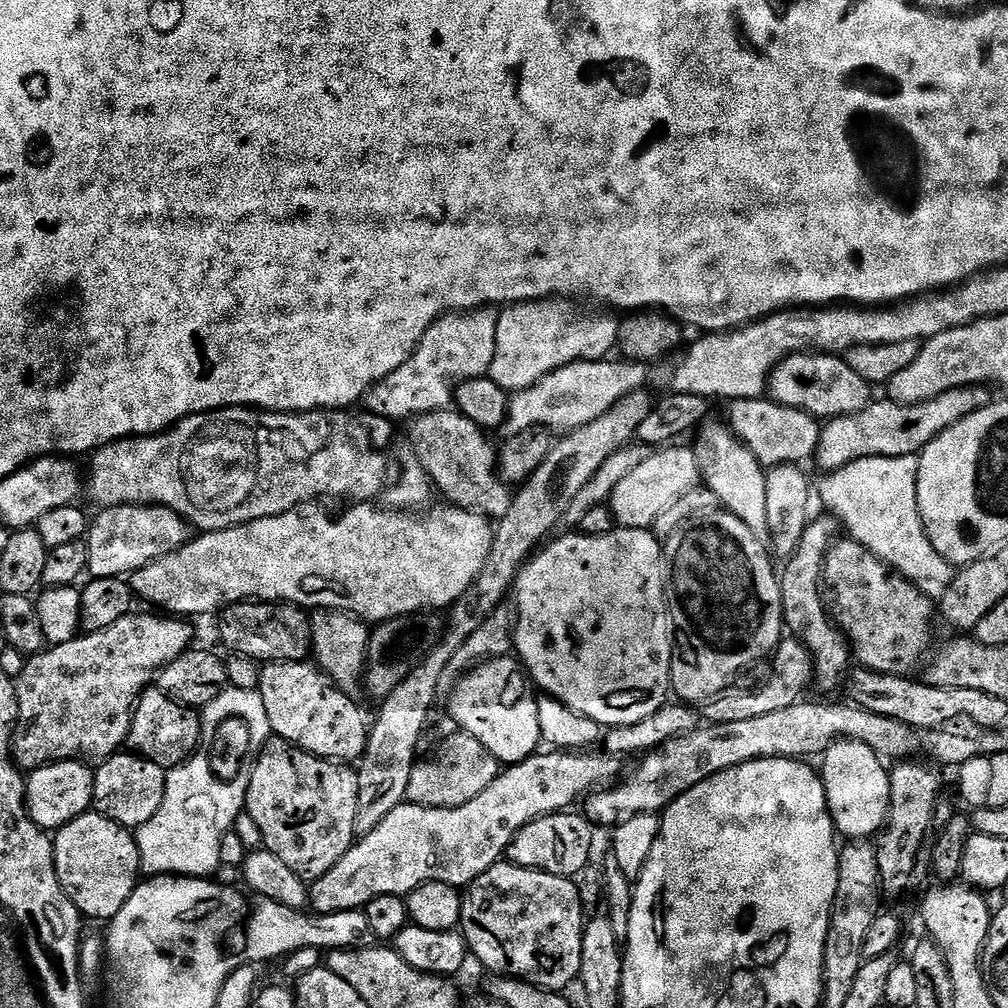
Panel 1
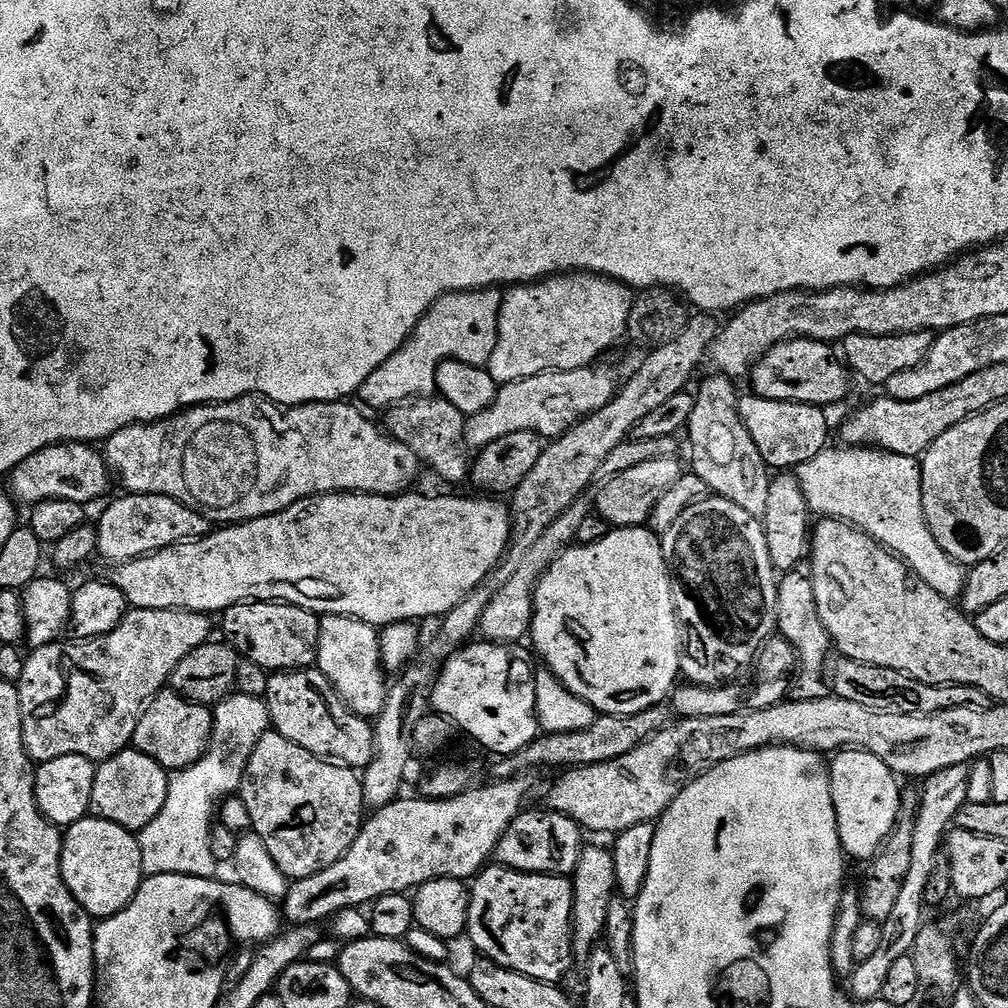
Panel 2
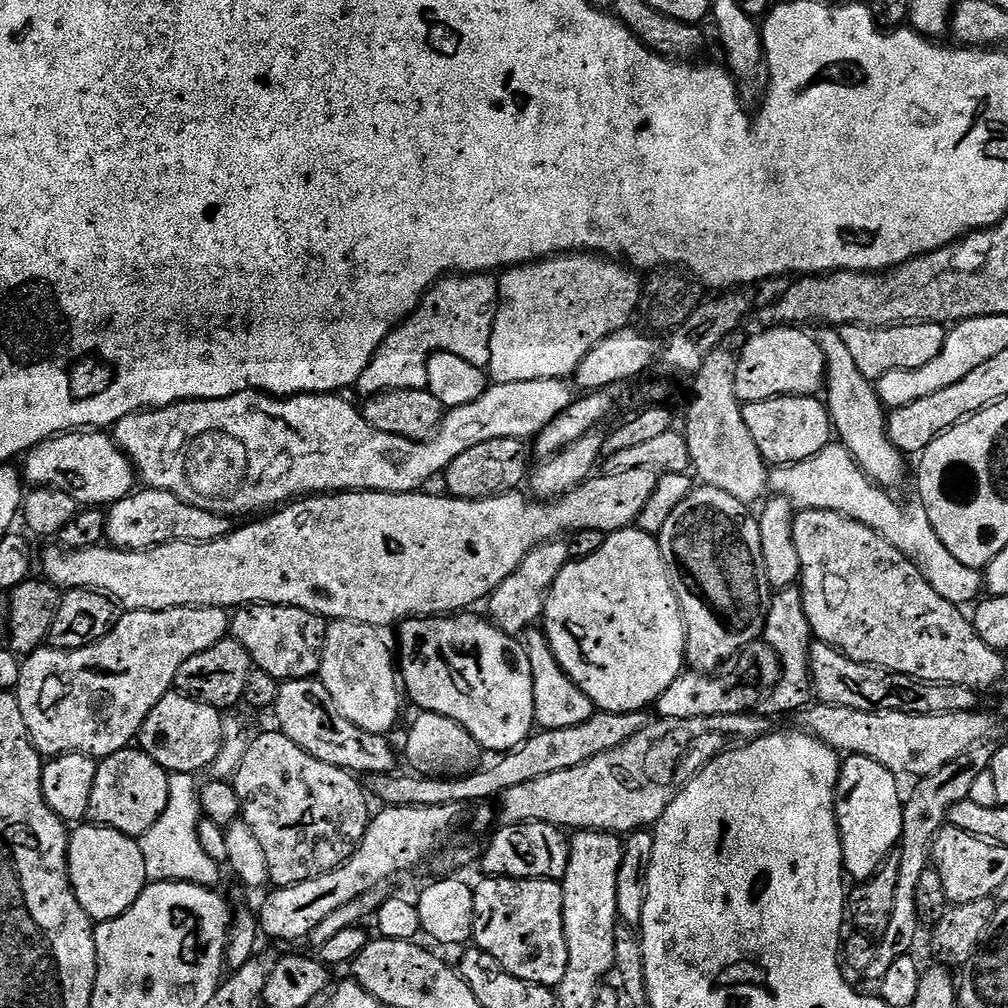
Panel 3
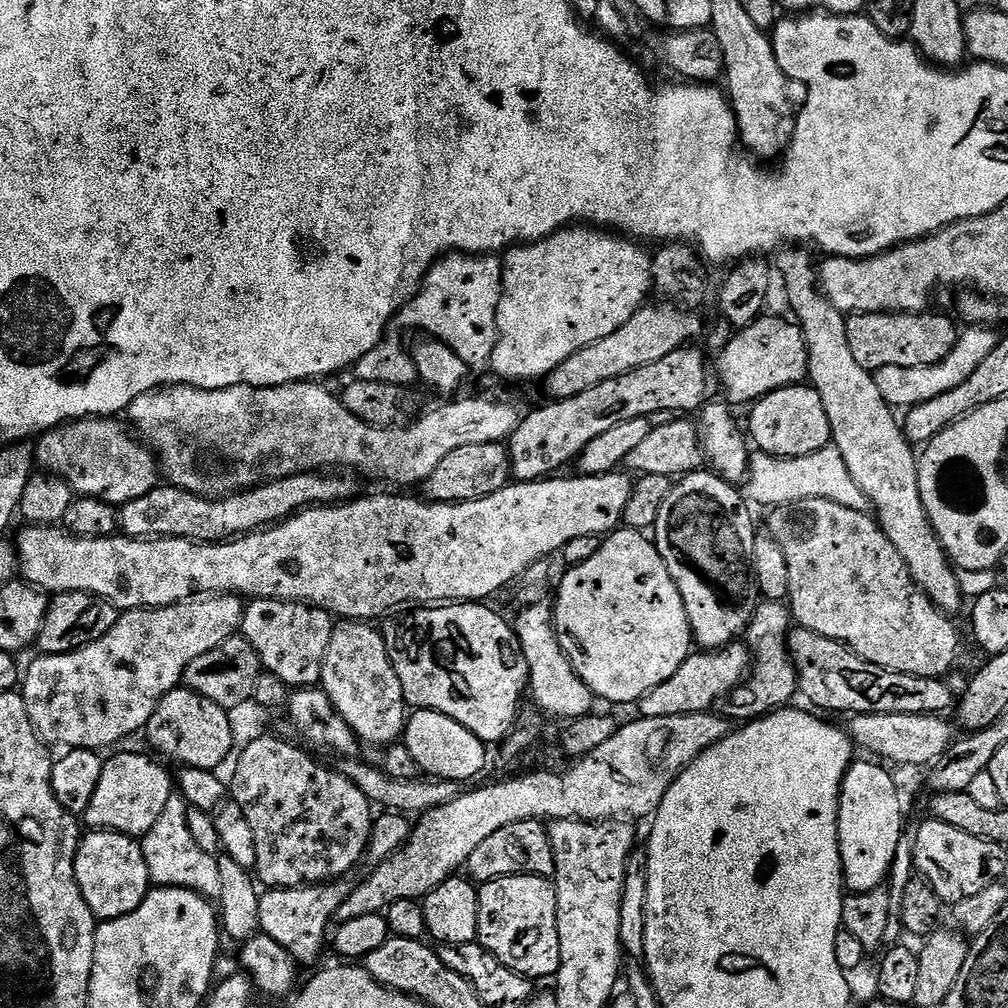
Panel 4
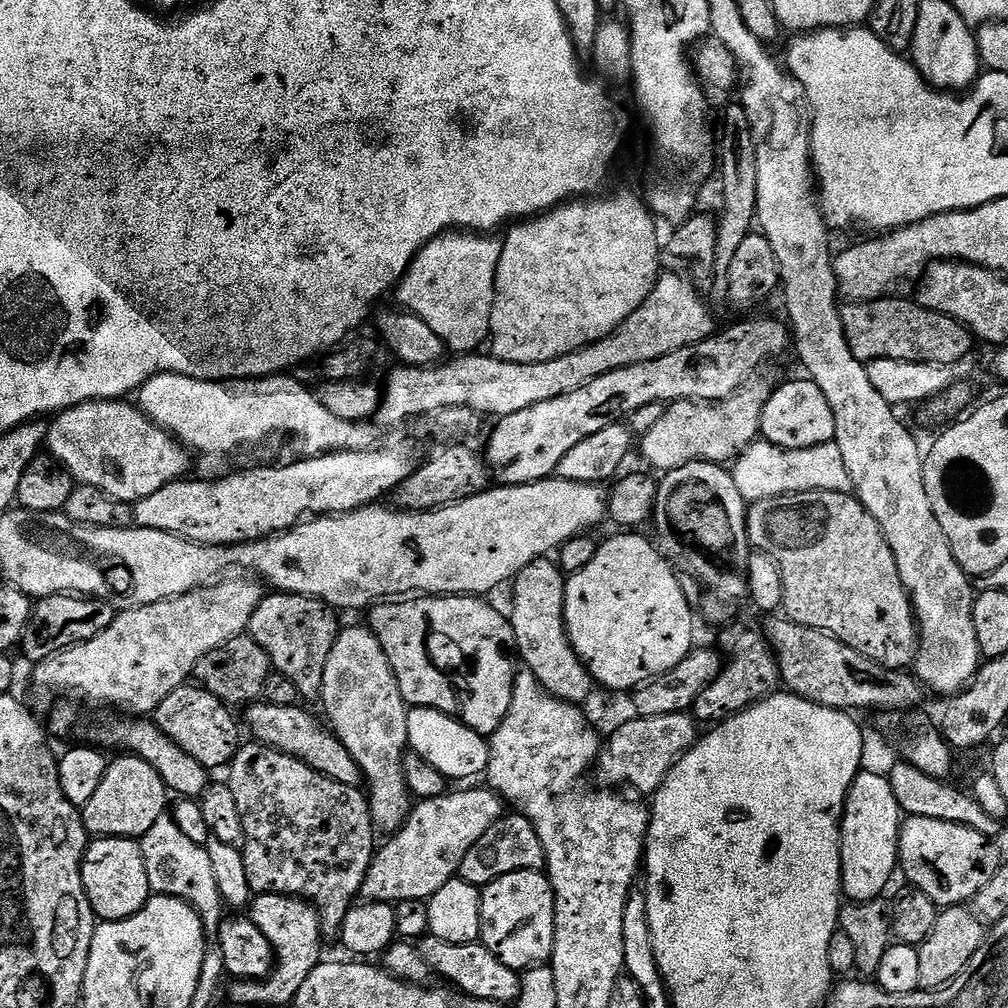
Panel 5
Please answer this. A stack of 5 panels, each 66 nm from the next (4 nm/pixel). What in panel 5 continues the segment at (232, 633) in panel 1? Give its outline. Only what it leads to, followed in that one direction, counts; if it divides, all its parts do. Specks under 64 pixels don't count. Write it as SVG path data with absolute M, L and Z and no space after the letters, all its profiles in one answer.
M273 591L265 595L258 610L254 610L247 635L266 650L273 669L290 678L305 701L316 702L320 700L322 678L326 674L326 658L342 631L342 624L336 621L336 616L337 613L320 600Z

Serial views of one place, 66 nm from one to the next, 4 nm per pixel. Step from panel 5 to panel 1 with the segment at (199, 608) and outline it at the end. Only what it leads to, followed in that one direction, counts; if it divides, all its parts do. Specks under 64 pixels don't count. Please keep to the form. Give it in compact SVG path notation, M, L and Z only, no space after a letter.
M139 610L133 611L126 618L118 618L118 622L114 622L114 626L106 626L106 630L81 634L70 642L49 647L43 652L36 653L35 656L25 663L20 676L15 679L16 697L18 698L18 718L16 719L14 743L12 745L12 758L21 769L31 770L41 768L43 764L54 760L74 760L77 758L87 762L89 765L99 766L105 760L110 759L110 757L117 755L121 751L122 745L128 739L128 731L132 725L132 710L136 707L140 693L155 681L157 675L164 667L170 662L174 662L174 658L178 658L182 653L189 651L193 647L192 628L188 625L191 623L187 619L160 616L147 616L146 613L139 612Z

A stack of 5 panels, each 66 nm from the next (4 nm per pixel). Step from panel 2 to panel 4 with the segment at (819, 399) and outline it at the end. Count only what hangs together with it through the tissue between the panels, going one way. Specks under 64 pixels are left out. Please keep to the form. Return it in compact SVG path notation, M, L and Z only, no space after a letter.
M762 314L753 324L739 329L721 347L724 349L720 352L720 384L724 387L723 399L729 405L748 406L774 390L808 380L808 351L800 325L768 315Z

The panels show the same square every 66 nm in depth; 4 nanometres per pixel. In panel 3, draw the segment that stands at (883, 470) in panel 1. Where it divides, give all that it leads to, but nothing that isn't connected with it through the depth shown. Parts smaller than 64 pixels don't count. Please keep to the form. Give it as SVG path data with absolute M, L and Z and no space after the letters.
M833 442L827 444L818 454L814 454L814 458L806 458L797 464L782 464L773 467L768 474L767 487L777 496L785 496L799 509L834 510L838 514L870 526L870 530L884 536L886 542L893 544L903 556L907 556L909 560L915 560L920 574L926 578L926 582L930 582L930 586L934 586L934 590L938 590L938 594L942 594L942 598L946 598L946 602L957 606L965 606L964 604L970 603L969 605L971 605L981 599L982 589L984 588L984 577L981 569L962 566L962 562L958 562L958 558L954 558L954 554L950 554L950 550L946 550L946 546L942 546L938 534L934 534L924 507L903 508L888 493L891 491L887 487L876 484L860 469L858 462L852 456L852 452L846 450L843 444Z

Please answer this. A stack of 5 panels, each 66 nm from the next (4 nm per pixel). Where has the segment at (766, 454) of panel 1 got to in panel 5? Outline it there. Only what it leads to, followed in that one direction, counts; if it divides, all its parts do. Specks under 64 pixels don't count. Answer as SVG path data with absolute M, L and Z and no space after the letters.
M807 378L788 380L781 388L773 387L768 393L768 400L762 410L760 436L766 442L770 442L774 446L782 446L786 450L806 450L810 446L831 444L836 439L834 410L830 410L830 402L826 402L826 394L822 394L822 390L818 390L818 386L813 380Z

